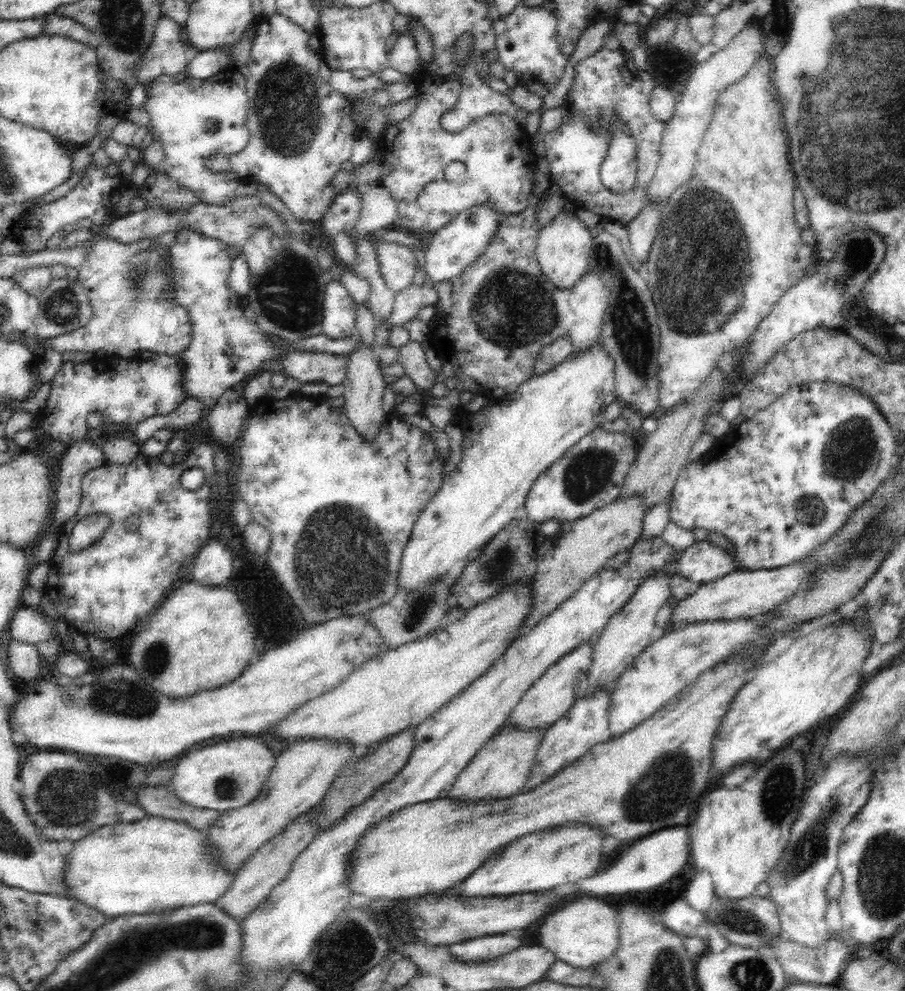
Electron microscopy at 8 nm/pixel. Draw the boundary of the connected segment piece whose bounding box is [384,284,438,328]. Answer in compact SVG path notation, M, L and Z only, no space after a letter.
M412 284L407 289L395 293L395 295L392 314L384 320L386 325L390 325L390 328L404 326L408 320L416 316L423 306L435 304L438 298L436 290L425 284Z

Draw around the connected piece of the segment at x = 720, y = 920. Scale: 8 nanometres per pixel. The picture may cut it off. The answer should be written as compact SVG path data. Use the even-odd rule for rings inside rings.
M754 894L745 899L722 899L714 896L708 910L707 920L710 920L718 930L732 944L750 947L762 951L769 951L769 946L781 934L781 922L778 916L778 907L769 897Z

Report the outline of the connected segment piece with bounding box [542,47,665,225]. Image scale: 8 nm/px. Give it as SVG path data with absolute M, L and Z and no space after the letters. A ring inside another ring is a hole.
M602 47L592 56L578 61L576 73L570 90L574 103L574 118L561 125L556 131L542 136L546 146L545 158L550 164L551 181L560 185L566 200L582 204L582 208L599 214L603 219L615 219L628 225L647 202L648 187L655 178L661 160L659 152L665 123L657 120L649 110L649 101L656 82L652 74L636 69L632 54L626 49L608 51ZM616 113L624 121L626 129L637 140L638 170L637 183L632 190L614 193L604 187L599 169L609 148L607 134L595 134L591 130L602 119L608 127L611 117Z

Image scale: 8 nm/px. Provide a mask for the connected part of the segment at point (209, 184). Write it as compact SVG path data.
M233 71L230 80L218 80L218 82L202 82L186 76L182 82L173 82L171 76L158 76L154 81L146 85L147 100L144 102L144 110L150 114L149 126L154 130L154 139L162 140L164 145L165 161L162 169L167 175L196 193L199 200L211 205L223 205L235 198L236 188L242 182L242 178L236 173L212 172L207 166L208 160L214 156L230 156L241 152L250 140L248 127L249 97L247 96L247 80L238 71Z

